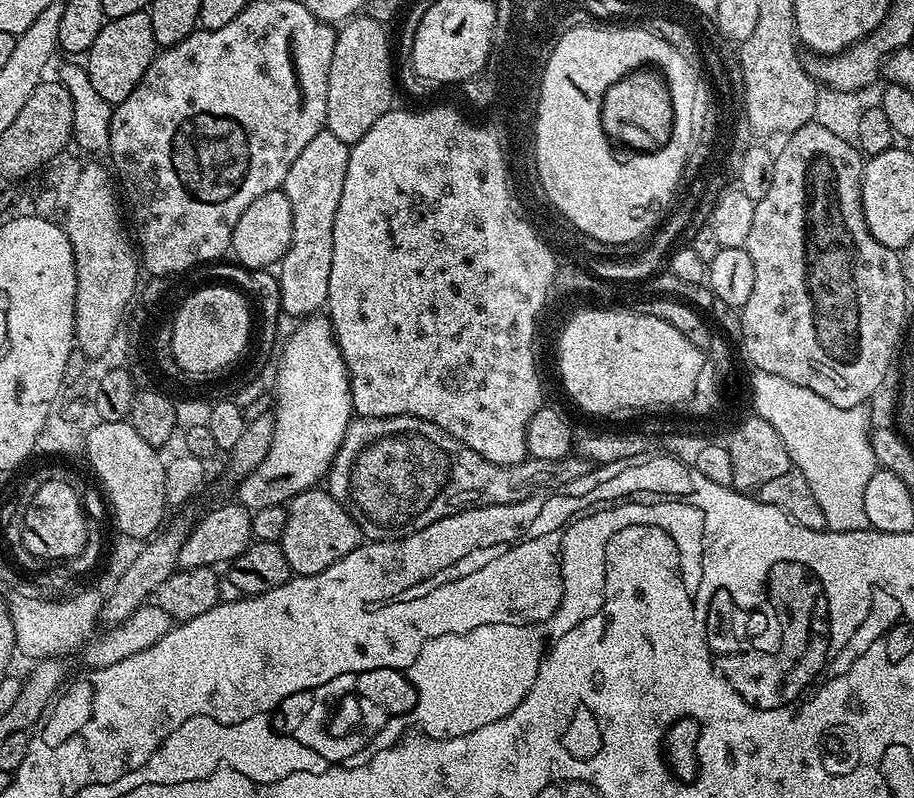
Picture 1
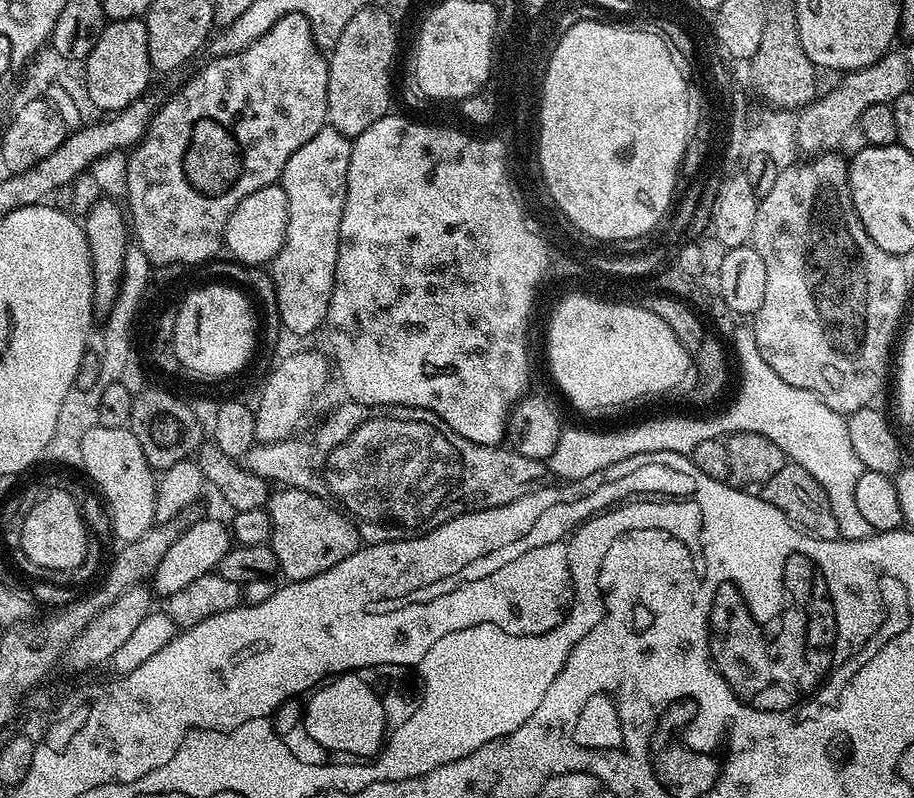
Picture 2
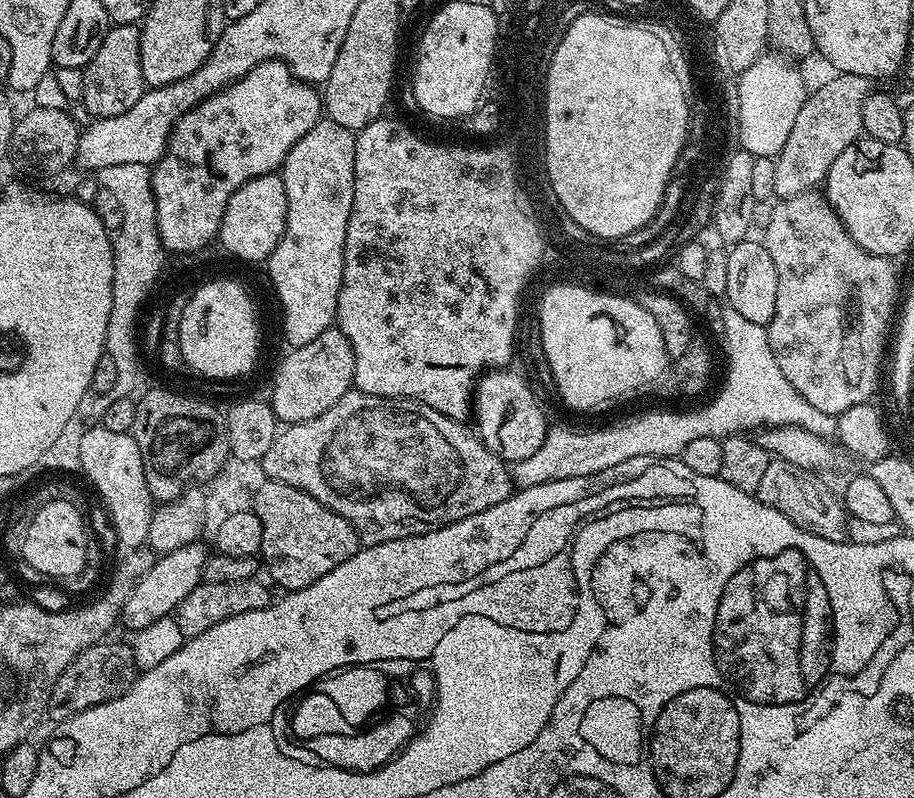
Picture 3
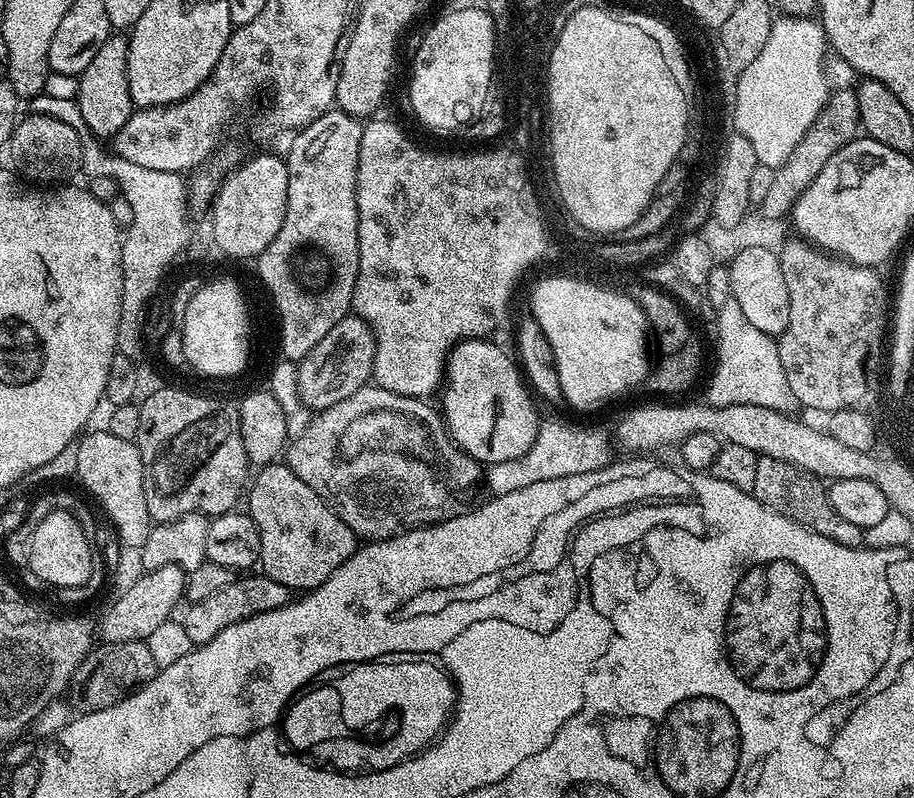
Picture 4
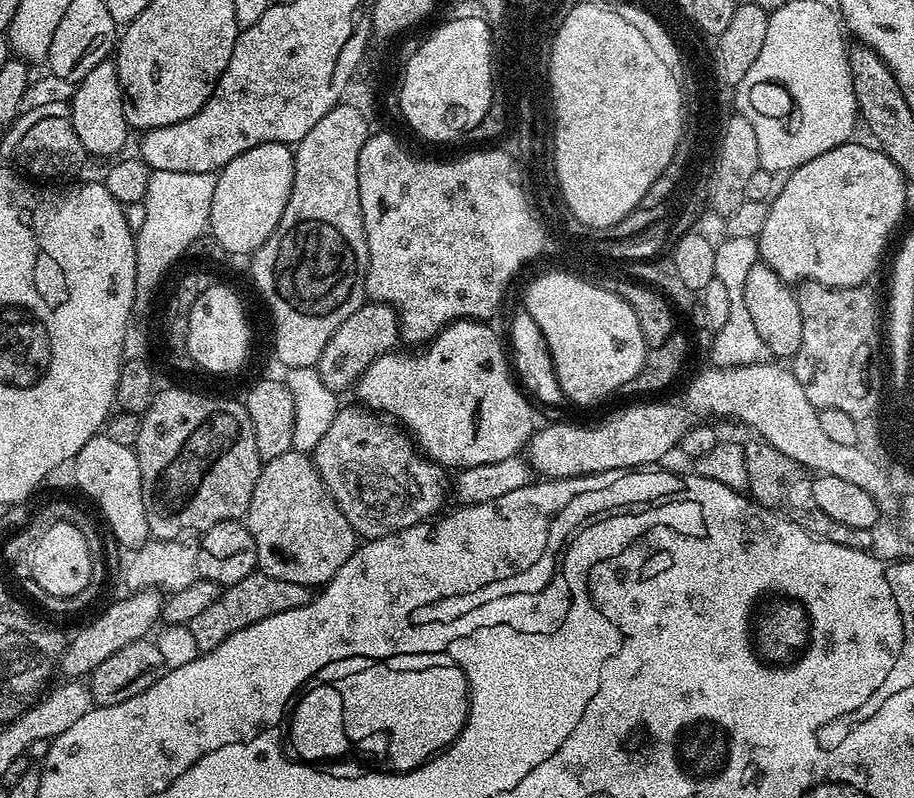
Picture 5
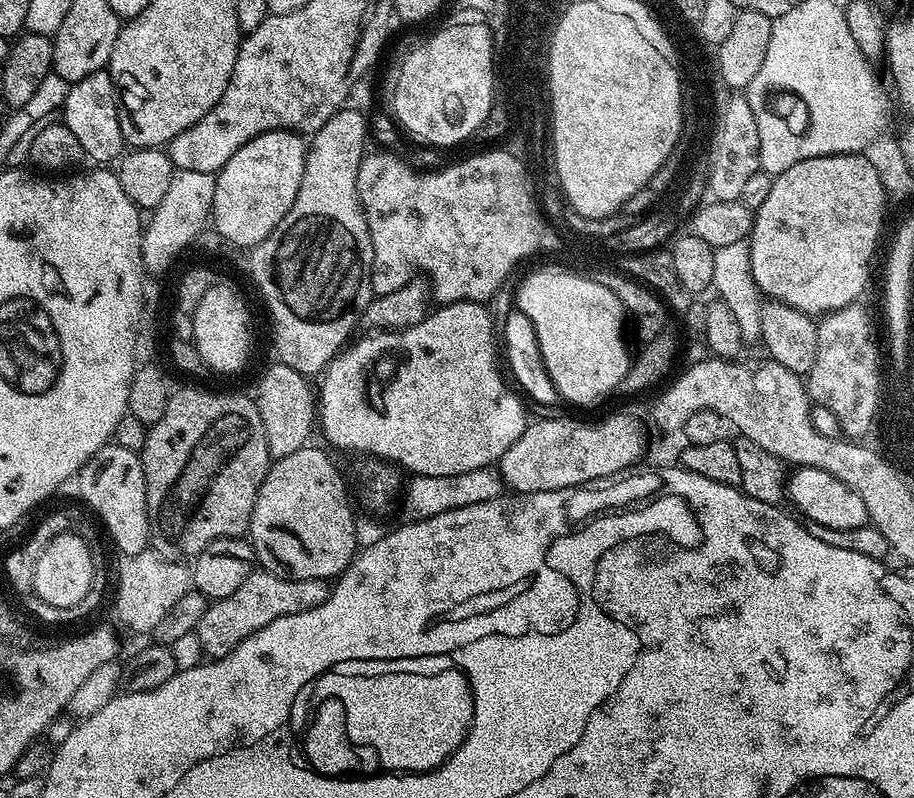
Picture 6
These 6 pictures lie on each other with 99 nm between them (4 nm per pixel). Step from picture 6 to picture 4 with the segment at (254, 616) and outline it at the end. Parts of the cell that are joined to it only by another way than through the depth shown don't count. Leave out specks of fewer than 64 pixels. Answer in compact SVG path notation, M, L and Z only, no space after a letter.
M256 574L241 575L230 582L230 586L202 598L202 602L194 602L185 607L182 623L193 646L210 642L210 638L218 638L218 634L226 630L226 626L234 626L251 616L278 610L283 604L289 603L290 590L282 586L282 582L274 582L274 578L263 574L252 575Z

